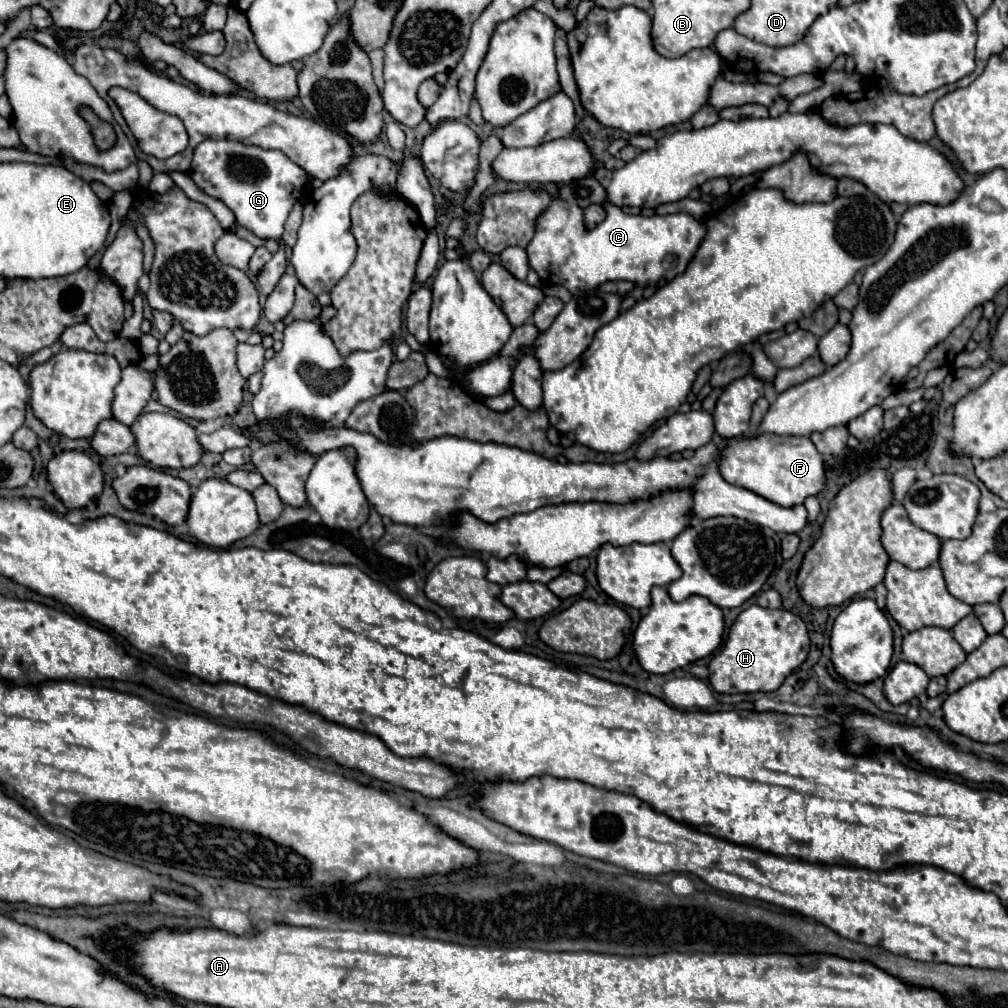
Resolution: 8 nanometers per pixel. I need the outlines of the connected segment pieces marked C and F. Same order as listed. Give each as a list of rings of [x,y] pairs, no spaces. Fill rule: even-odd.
[[[554,198],[550,208],[538,218],[536,234],[532,238],[532,244],[528,244],[526,252],[528,258],[532,258],[532,268],[544,282],[562,284],[572,294],[580,294],[586,290],[594,290],[604,282],[610,280],[628,280],[636,282],[640,286],[648,284],[666,284],[674,276],[682,274],[686,270],[686,264],[698,250],[702,238],[704,238],[704,226],[694,220],[688,214],[668,214],[668,216],[632,216],[624,214],[618,206],[606,202],[606,218],[596,228],[586,228],[584,224],[584,210],[576,204],[568,204],[562,198]]]
[[[758,434],[724,440],[718,452],[718,468],[728,484],[748,488],[778,506],[802,504],[806,496],[816,496],[824,486],[822,456],[806,436]]]

